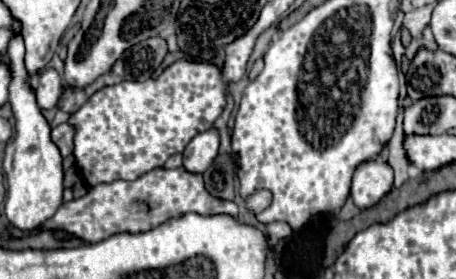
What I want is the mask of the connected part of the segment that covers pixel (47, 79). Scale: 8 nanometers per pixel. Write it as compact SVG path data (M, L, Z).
M46 68L40 72L38 80L38 90L36 90L36 100L40 108L56 108L56 102L62 94L62 78L54 68Z

